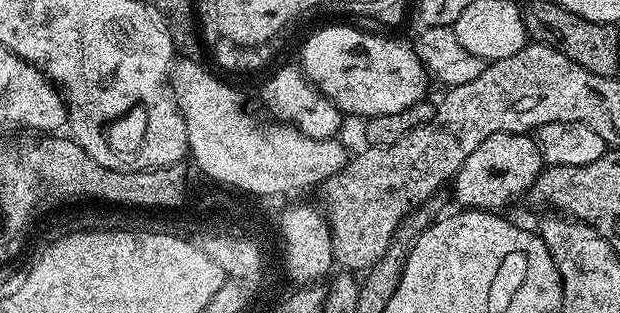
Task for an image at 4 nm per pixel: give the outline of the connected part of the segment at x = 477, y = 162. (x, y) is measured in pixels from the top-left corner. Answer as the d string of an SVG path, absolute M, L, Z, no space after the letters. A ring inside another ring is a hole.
M499 133L482 139L470 159L462 163L454 178L457 206L464 209L482 209L485 211L504 211L511 201L523 198L528 188L536 182L536 177L546 162L540 152L540 142L527 133Z

